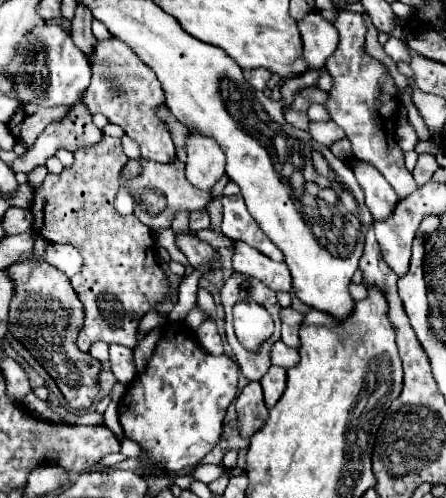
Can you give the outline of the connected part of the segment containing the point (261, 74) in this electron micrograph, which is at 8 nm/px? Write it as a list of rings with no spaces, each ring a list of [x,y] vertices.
[[[253,68],[253,70],[243,70],[245,80],[255,88],[255,90],[265,90],[267,82],[271,80],[271,72],[267,72],[265,68]]]

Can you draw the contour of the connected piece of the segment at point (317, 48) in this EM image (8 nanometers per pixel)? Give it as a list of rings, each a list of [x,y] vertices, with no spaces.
[[[309,12],[305,18],[297,20],[297,26],[303,40],[303,60],[309,68],[323,68],[325,60],[339,44],[337,28],[319,12]]]

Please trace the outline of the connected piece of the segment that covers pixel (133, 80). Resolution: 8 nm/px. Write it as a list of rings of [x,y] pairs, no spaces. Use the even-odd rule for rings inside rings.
[[[115,36],[109,40],[97,40],[93,52],[89,54],[89,62],[103,64],[105,70],[93,70],[93,78],[83,96],[83,104],[89,110],[103,114],[109,122],[119,124],[131,138],[135,138],[139,142],[142,158],[169,162],[171,156],[175,156],[175,146],[169,126],[157,116],[159,106],[167,104],[155,72],[151,72],[151,68],[147,68],[147,64],[143,64],[143,60],[139,60],[139,56],[135,56],[135,52],[131,52],[131,48],[127,48],[127,44]],[[107,64],[113,64],[113,72],[107,72]]]

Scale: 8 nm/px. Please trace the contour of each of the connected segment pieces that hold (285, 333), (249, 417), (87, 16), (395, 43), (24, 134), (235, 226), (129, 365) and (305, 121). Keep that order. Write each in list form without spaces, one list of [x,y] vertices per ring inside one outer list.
[[[287,306],[279,310],[279,318],[281,318],[281,340],[291,348],[299,348],[299,324],[303,316],[295,308]]]
[[[249,382],[237,398],[237,420],[239,420],[241,434],[245,438],[249,438],[255,430],[259,430],[265,424],[267,416],[269,416],[269,412],[263,402],[261,384]]]
[[[77,4],[75,18],[71,20],[73,22],[71,38],[85,54],[91,52],[91,46],[95,44],[95,36],[91,34],[91,20],[93,20],[91,12],[87,12],[87,8],[83,8],[83,4]]]
[[[389,38],[389,42],[383,46],[383,50],[387,52],[387,56],[391,56],[395,62],[399,62],[399,60],[405,60],[405,62],[409,62],[409,58],[411,58],[411,54],[409,54],[409,50],[407,50],[407,46],[399,40],[399,38]]]
[[[21,104],[7,126],[17,140],[21,140],[25,146],[31,146],[51,122],[59,122],[59,118],[63,118],[67,112],[67,106],[43,108],[37,104]]]
[[[241,194],[223,196],[221,232],[225,236],[229,236],[231,240],[243,240],[243,242],[251,244],[253,248],[257,248],[259,252],[263,252],[265,256],[269,256],[275,262],[285,260],[283,252],[279,252],[279,248],[271,240],[267,240],[267,236],[263,234],[259,224],[255,224],[255,218],[251,218],[251,214],[247,212],[247,206],[243,204]]]
[[[113,343],[109,346],[109,354],[111,354],[109,362],[111,362],[111,370],[113,370],[115,378],[123,384],[131,382],[136,375],[133,351],[125,346],[117,346]]]
[[[289,110],[285,112],[285,120],[289,124],[293,124],[295,128],[301,128],[301,130],[309,130],[309,116],[305,112],[297,112],[297,110]]]

